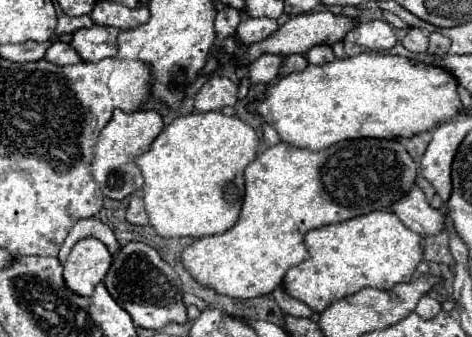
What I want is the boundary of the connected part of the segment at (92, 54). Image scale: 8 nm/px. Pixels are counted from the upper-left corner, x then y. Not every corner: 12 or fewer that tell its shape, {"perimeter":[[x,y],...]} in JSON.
{"perimeter":[[78,28],[70,46],[84,62],[112,58],[118,52],[118,28]]}

